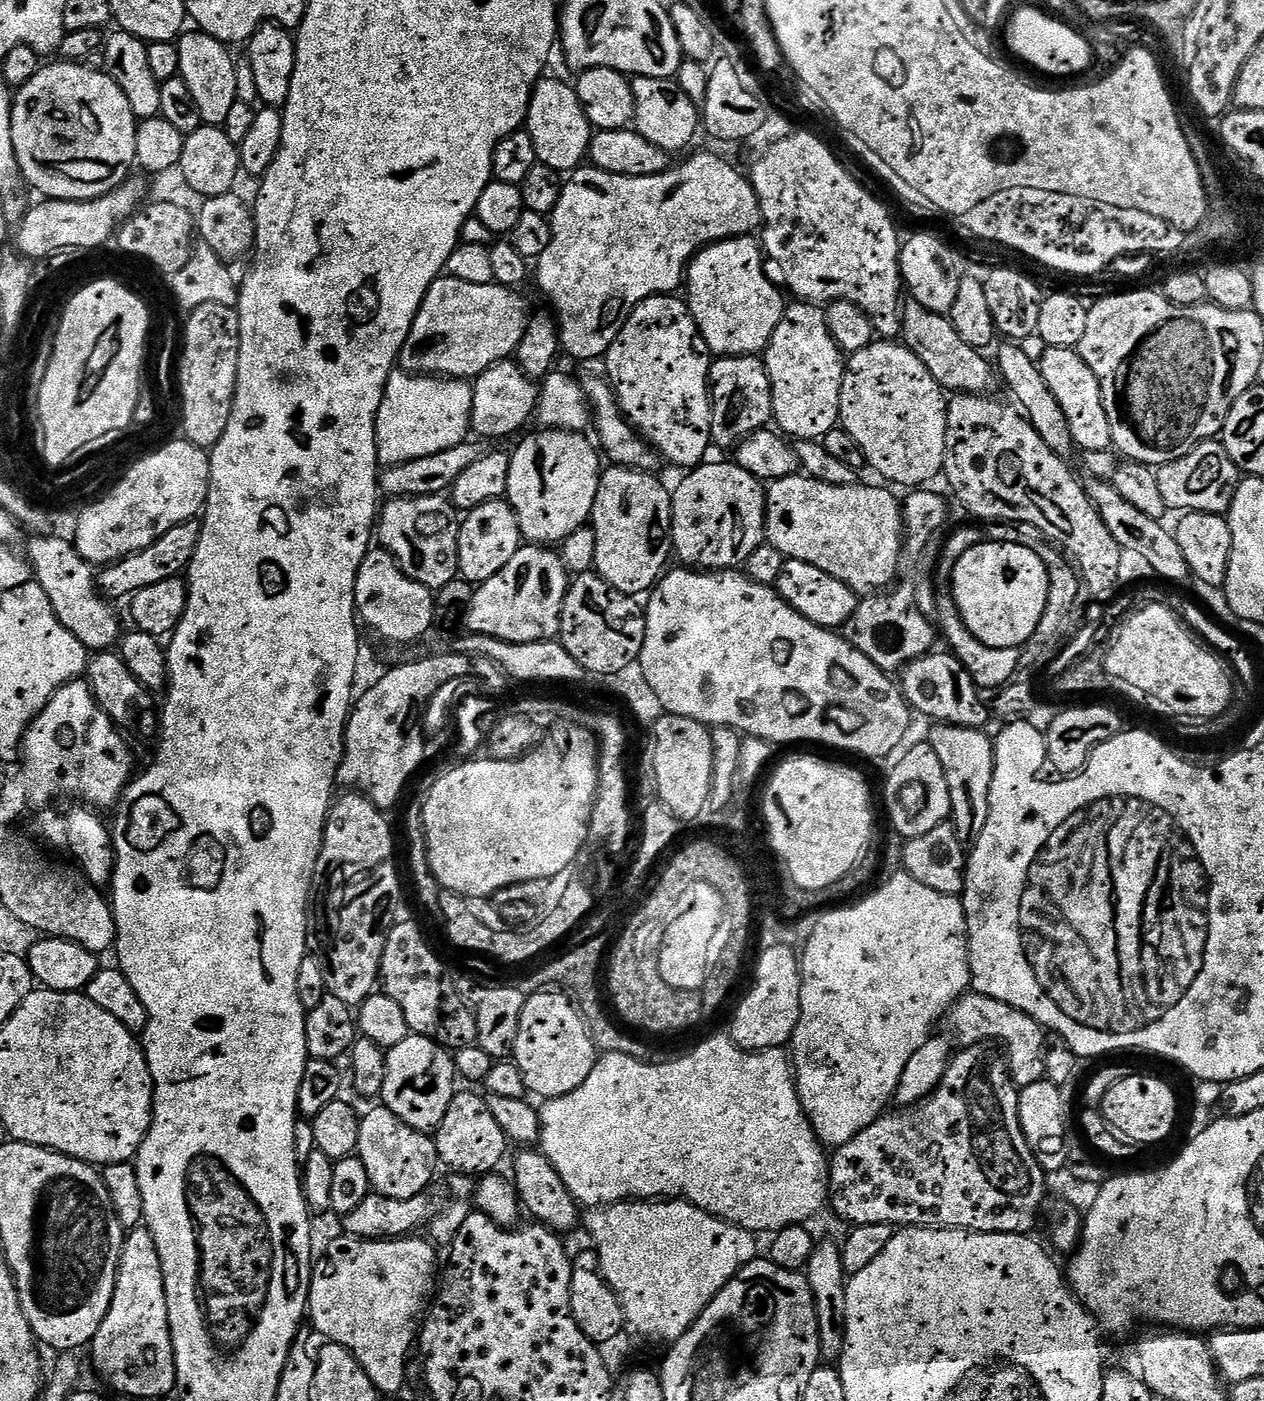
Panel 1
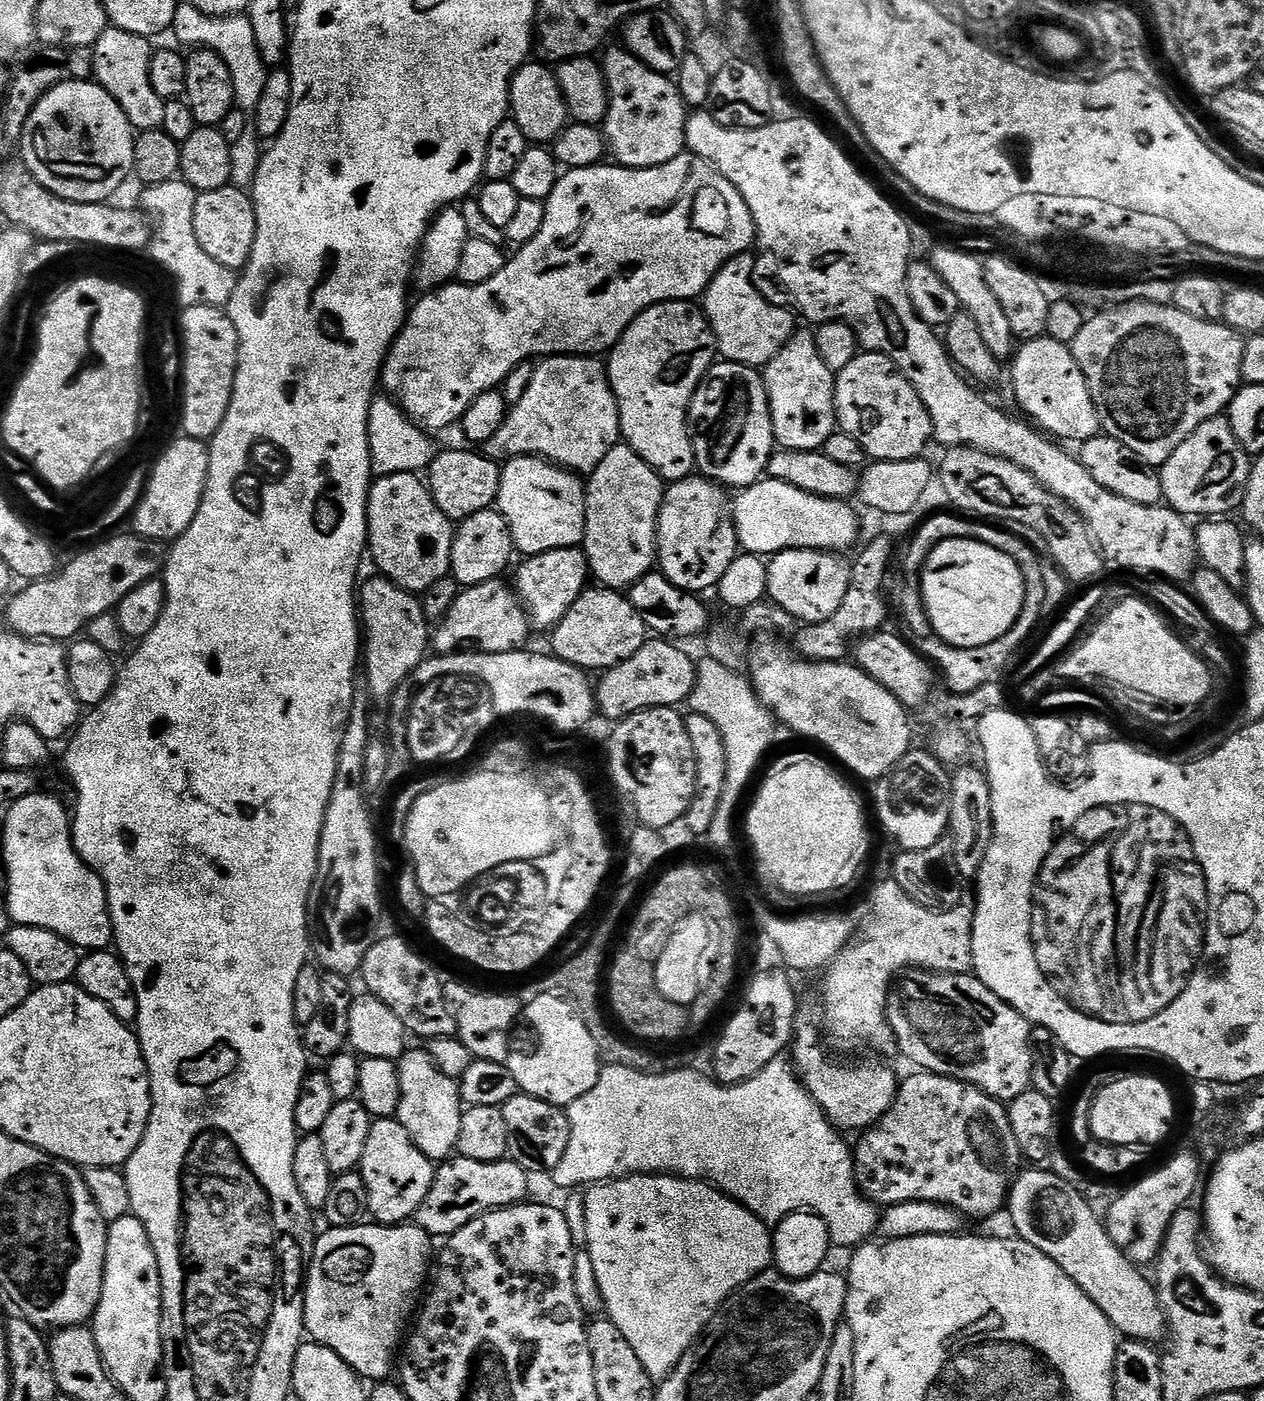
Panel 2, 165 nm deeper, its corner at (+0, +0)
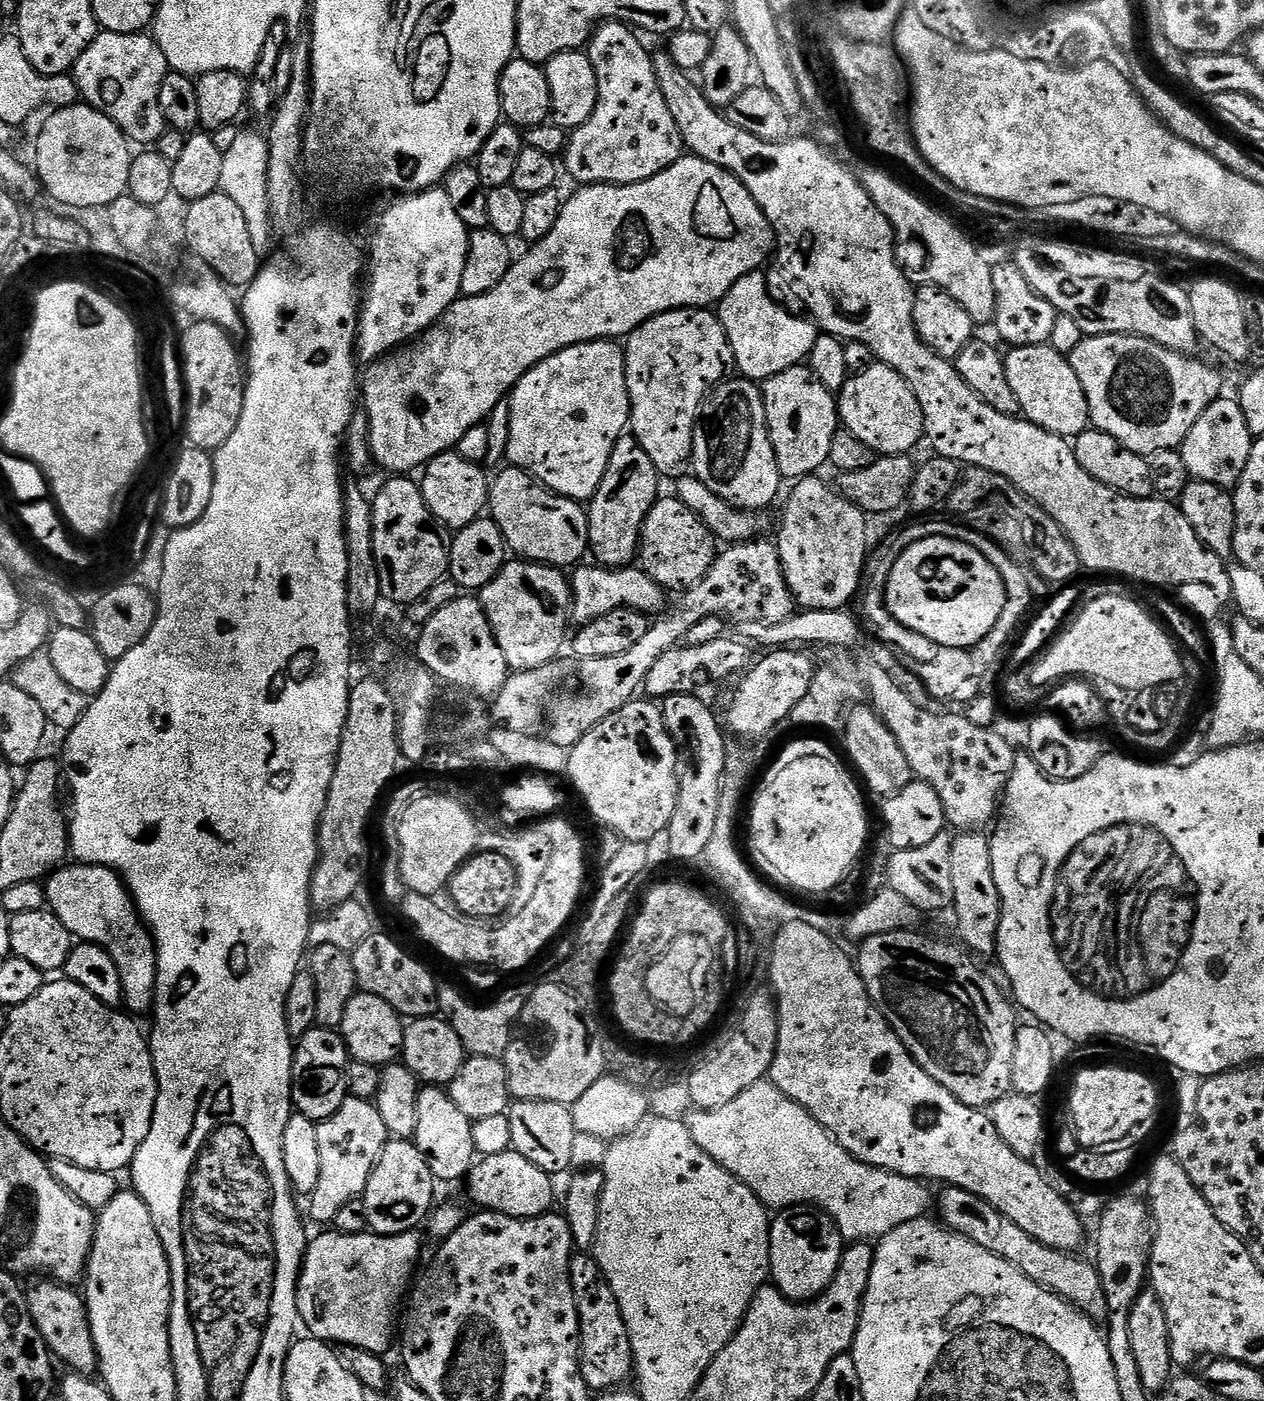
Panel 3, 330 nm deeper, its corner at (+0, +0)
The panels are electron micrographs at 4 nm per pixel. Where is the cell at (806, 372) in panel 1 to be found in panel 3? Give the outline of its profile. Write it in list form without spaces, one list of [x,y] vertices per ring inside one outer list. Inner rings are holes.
[[[807,366],[774,374],[763,381],[762,391],[768,433],[781,477],[788,479],[789,476],[789,481],[795,482],[819,473],[819,468],[828,464],[830,442],[834,442],[834,434],[841,427],[837,397],[814,378]]]

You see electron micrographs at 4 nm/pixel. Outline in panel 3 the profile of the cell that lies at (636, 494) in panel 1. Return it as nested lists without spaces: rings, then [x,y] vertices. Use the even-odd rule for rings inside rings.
[[[625,434],[614,446],[606,474],[587,505],[588,547],[597,565],[605,568],[623,568],[637,559],[644,523],[661,495],[662,477],[657,472],[650,454],[642,450],[635,436]]]

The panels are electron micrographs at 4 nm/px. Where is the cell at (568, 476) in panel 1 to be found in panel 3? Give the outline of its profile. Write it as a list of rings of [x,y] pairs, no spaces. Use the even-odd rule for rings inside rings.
[[[521,468],[505,469],[494,476],[488,494],[491,519],[502,530],[505,545],[511,551],[513,548],[517,557],[537,564],[550,564],[561,570],[579,565],[590,552],[587,511],[577,501],[549,492]]]

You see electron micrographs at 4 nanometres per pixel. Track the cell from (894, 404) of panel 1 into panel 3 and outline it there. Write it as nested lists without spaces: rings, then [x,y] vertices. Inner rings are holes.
[[[873,362],[862,371],[849,375],[844,388],[838,394],[840,423],[862,438],[873,453],[880,456],[903,456],[911,453],[919,440],[925,439],[924,415],[914,390],[890,366]]]

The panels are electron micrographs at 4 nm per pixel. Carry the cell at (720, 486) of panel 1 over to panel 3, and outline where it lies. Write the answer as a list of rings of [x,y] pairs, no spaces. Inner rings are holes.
[[[679,498],[664,499],[657,499],[646,518],[638,564],[651,580],[658,582],[665,590],[687,590],[693,588],[710,570],[718,555],[718,544],[712,531]]]

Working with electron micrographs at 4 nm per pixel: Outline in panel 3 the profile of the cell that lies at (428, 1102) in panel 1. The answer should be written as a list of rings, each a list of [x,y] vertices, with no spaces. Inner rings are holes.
[[[421,1087],[420,1093],[418,1094],[418,1130],[414,1137],[414,1143],[416,1149],[426,1158],[426,1166],[430,1166],[432,1175],[436,1177],[437,1181],[463,1181],[468,1173],[472,1171],[472,1165],[477,1159],[477,1154],[474,1150],[472,1125],[473,1121],[468,1120],[466,1114],[462,1114],[462,1110],[458,1110],[458,1106],[454,1106],[454,1102],[448,1097],[448,1093],[443,1087]]]

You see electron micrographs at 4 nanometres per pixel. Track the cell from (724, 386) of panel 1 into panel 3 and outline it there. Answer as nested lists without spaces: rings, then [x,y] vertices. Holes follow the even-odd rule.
[[[732,379],[721,380],[700,405],[700,415],[692,439],[690,468],[696,479],[702,481],[715,496],[725,500],[733,508],[756,514],[759,513],[759,508],[766,508],[775,502],[776,495],[780,492],[782,477],[778,470],[774,446],[770,442],[761,385],[755,380]]]

